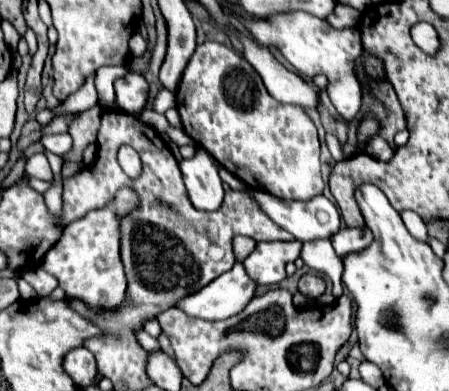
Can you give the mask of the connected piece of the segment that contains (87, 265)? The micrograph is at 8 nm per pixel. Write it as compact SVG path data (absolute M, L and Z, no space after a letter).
M122 189L112 205L76 219L68 225L68 231L64 231L62 241L46 253L42 269L58 279L59 287L68 296L81 299L90 307L120 307L126 293L126 274L120 257L120 217L130 213L136 205L136 193Z

